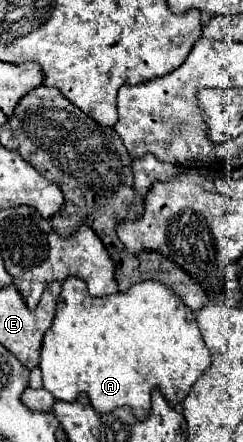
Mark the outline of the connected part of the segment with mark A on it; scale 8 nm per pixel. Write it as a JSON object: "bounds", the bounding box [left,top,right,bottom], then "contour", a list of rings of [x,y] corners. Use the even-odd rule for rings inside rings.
{"bounds":[41,278,211,420],"contour":[[[67,278],[63,282],[63,290],[61,290],[61,296],[59,296],[59,304],[57,304],[57,314],[55,314],[55,320],[53,320],[53,326],[45,332],[45,340],[43,340],[43,348],[41,348],[41,372],[43,372],[43,388],[49,390],[57,400],[65,400],[65,402],[71,402],[71,400],[77,400],[77,396],[81,392],[85,392],[91,400],[91,406],[97,408],[99,414],[107,414],[115,408],[121,408],[121,406],[129,406],[135,414],[137,420],[143,420],[149,416],[149,398],[151,398],[151,392],[157,388],[165,400],[169,402],[169,406],[177,406],[183,402],[183,398],[189,394],[191,386],[195,384],[195,380],[211,366],[211,354],[201,338],[201,332],[197,328],[197,322],[195,322],[195,314],[191,310],[185,308],[185,304],[179,300],[179,296],[175,296],[175,292],[171,292],[171,288],[165,288],[163,284],[157,284],[155,280],[147,280],[147,282],[141,282],[141,284],[135,284],[127,294],[111,294],[111,296],[103,296],[103,298],[93,298],[89,296],[87,292],[87,284],[81,280],[81,278]]]}

